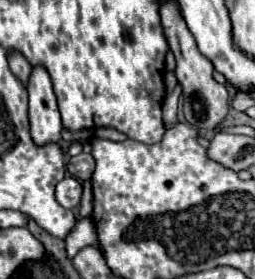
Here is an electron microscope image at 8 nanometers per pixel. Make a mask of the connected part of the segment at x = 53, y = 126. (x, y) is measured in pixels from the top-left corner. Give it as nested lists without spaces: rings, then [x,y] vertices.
[[[35,67],[31,71],[27,93],[29,93],[31,137],[35,145],[59,143],[63,125],[59,119],[59,109],[51,87],[51,79],[47,71],[43,71],[43,67]]]

